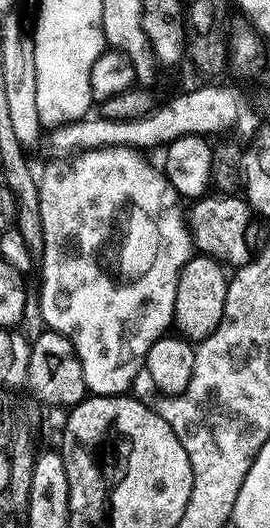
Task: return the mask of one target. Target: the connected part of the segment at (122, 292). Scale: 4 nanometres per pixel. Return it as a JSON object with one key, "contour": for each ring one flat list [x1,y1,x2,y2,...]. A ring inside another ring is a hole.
{"contour":[[101,147,95,151,83,151,74,154,68,161,57,161,61,163,53,163,45,172,40,172,37,188,39,189,39,217,43,217,43,253,39,257,39,271,41,267,41,319,45,322,44,326,50,331,57,331,63,337,67,337,71,341,71,345,75,349,75,353,79,357,79,361,83,365,83,381,85,382,85,390,89,395,124,395,130,390,129,386,137,379,137,374,142,374,145,366,145,358,151,349,151,345,155,345,155,341,162,338,166,334,165,329,170,327,174,322,173,310,175,309,175,293,179,285,179,273,183,269,183,265,187,265,187,261,194,254,195,248,193,238,189,236,189,228,187,226,186,216,183,214,182,204,179,202,177,191,171,184,169,179,160,170,157,171,144,159,140,150,131,147]]}

